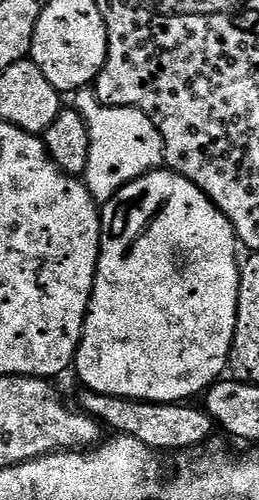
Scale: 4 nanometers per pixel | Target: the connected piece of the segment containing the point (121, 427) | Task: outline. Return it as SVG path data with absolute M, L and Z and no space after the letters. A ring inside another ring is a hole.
M86 389L78 397L76 402L77 408L81 412L89 415L91 419L106 425L115 434L123 437L131 437L132 439L140 439L140 443L144 443L144 447L148 447L151 451L170 451L172 449L194 449L197 445L202 445L209 439L213 433L216 433L216 426L211 417L206 413L205 408L194 406L194 403L152 403L151 401L133 401L132 399L124 399L116 395L100 395L96 391Z

